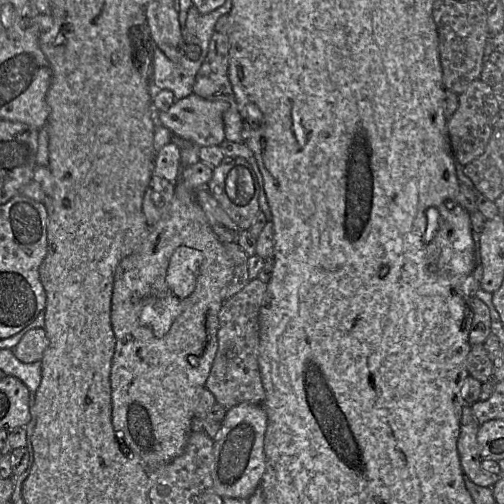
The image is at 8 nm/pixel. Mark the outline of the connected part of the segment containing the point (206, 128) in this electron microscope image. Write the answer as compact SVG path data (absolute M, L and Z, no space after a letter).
M196 94L176 100L165 112L155 112L158 123L199 147L220 146L225 141L223 116L229 104L205 100Z

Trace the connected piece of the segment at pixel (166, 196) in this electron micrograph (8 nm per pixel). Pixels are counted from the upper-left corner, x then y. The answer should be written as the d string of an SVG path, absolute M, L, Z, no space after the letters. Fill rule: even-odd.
M153 175L145 191L142 203L146 222L154 226L168 211L174 196L175 183L163 177Z

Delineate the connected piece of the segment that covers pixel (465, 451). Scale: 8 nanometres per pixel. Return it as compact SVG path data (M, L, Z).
M465 404L462 408L460 434L457 441L462 471L476 485L492 487L500 475L487 472L481 467L482 458L477 441L479 427L480 424L471 410L471 405Z

